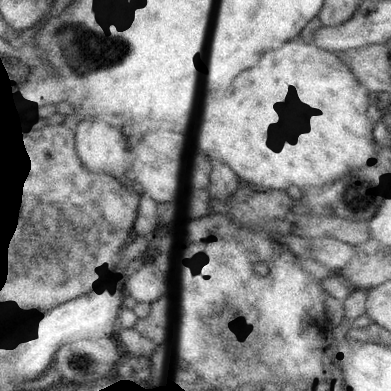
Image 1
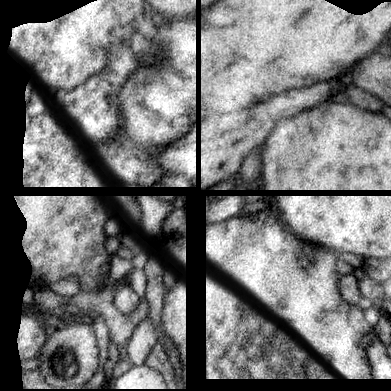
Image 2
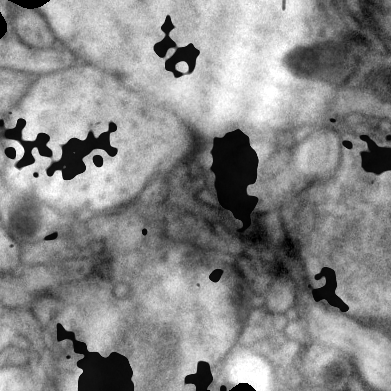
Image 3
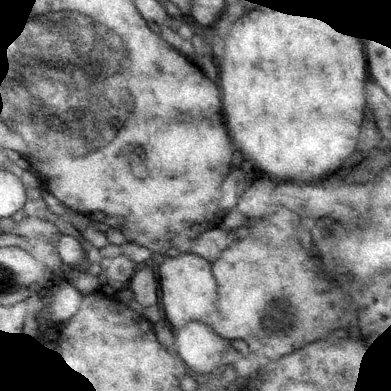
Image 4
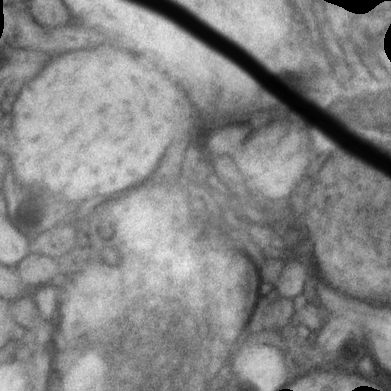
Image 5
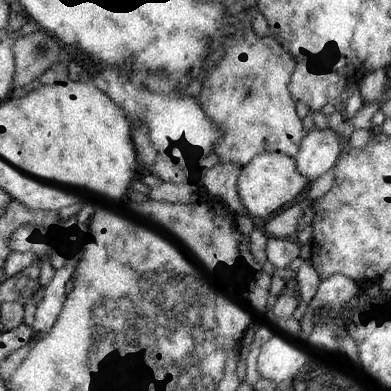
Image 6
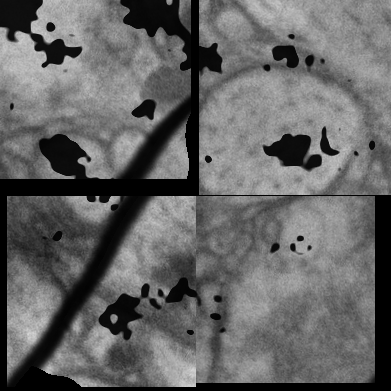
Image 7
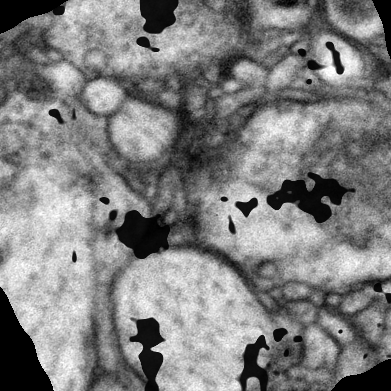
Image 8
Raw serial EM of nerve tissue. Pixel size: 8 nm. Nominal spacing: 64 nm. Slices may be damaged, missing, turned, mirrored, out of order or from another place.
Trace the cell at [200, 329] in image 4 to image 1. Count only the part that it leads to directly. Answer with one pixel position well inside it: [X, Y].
[104, 150]

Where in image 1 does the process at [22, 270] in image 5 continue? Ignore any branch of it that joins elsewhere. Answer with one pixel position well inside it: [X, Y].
[332, 254]

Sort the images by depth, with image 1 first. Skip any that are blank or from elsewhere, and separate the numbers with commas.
1, 3, 5, 7, 8, 2, 6, 4

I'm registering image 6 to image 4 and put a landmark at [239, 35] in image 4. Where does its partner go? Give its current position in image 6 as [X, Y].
[41, 205]

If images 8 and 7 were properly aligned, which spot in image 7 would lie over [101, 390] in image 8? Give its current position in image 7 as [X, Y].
[246, 29]

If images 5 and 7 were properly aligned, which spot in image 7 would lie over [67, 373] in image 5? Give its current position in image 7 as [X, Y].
[233, 374]

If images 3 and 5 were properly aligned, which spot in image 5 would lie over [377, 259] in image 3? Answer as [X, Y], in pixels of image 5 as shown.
[387, 243]

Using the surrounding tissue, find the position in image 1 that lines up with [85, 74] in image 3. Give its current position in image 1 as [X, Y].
[290, 52]

